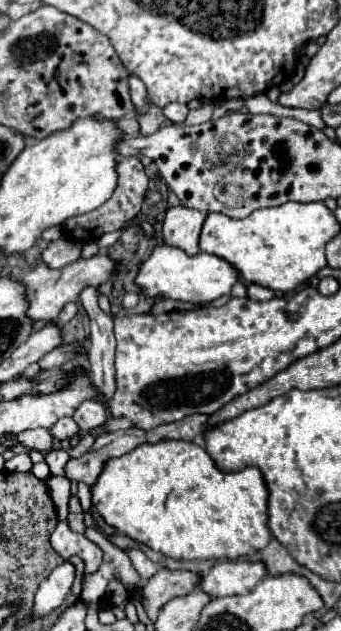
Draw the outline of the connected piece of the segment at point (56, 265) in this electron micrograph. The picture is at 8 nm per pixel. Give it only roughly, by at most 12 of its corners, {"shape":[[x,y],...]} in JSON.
{"shape":[[70,237],[52,241],[42,259],[62,269],[82,255],[82,243]]}

